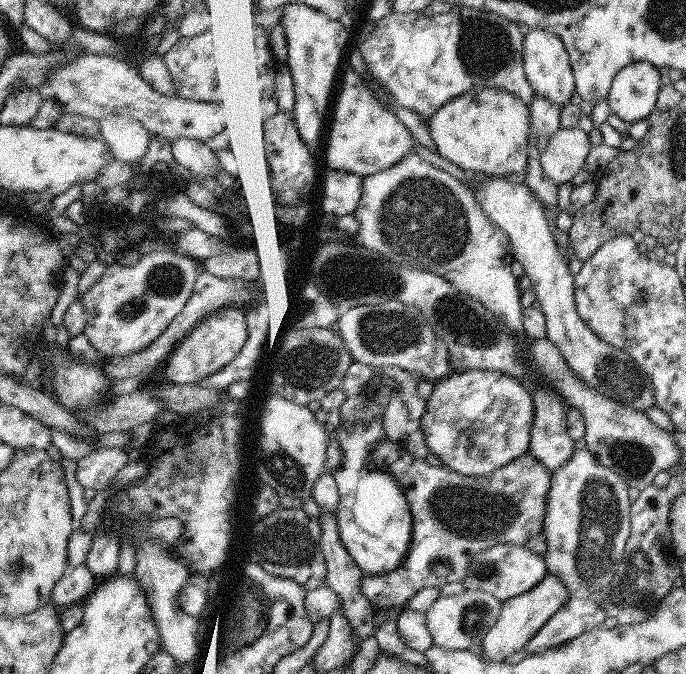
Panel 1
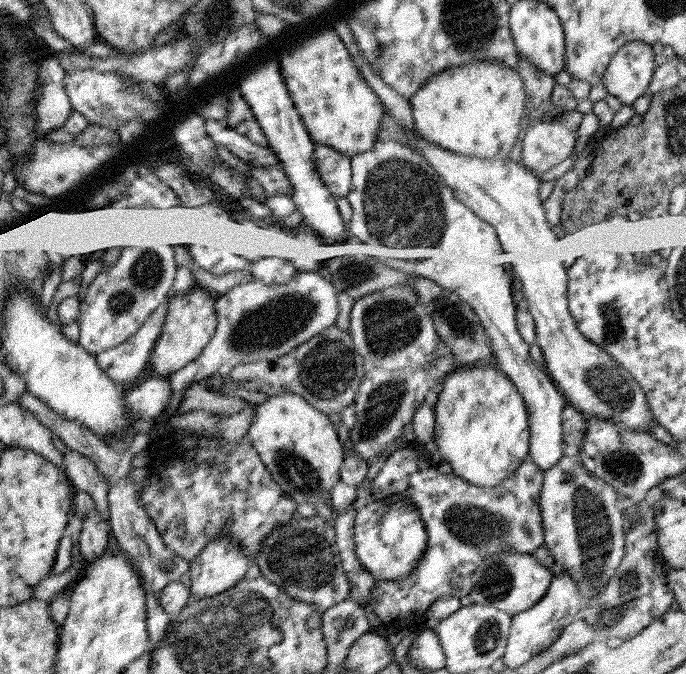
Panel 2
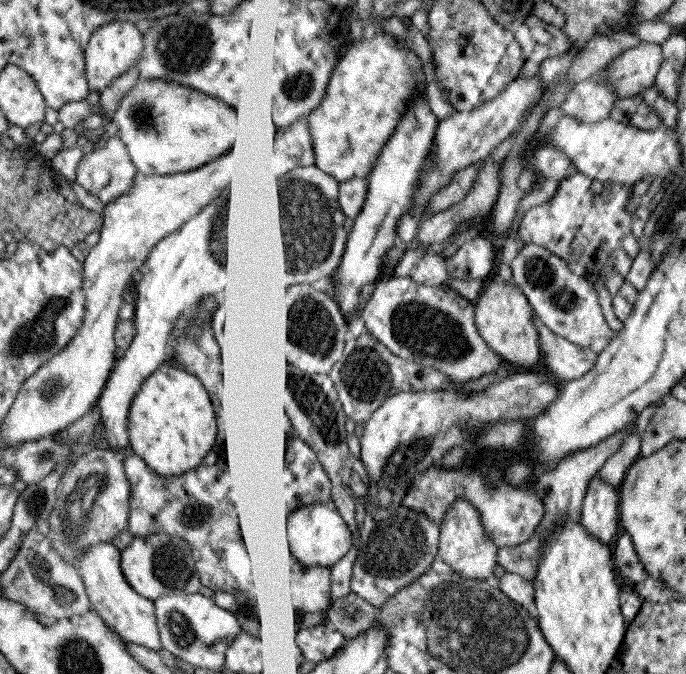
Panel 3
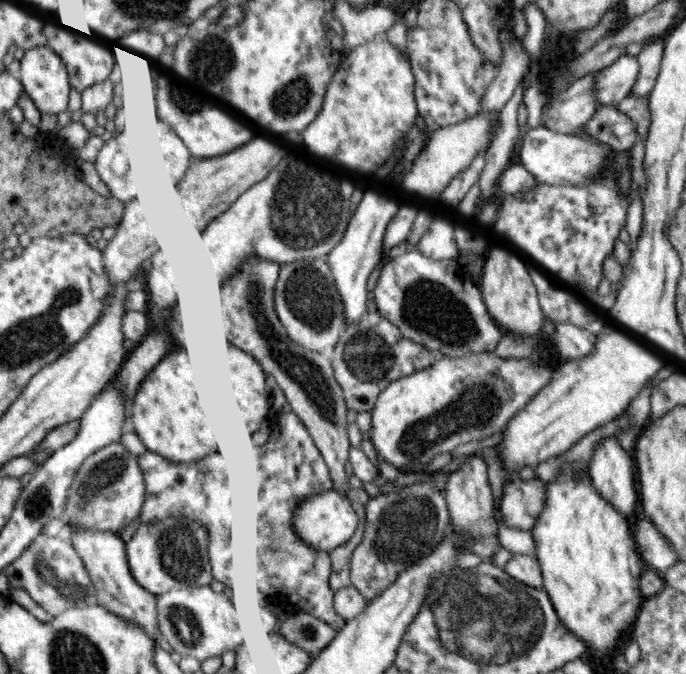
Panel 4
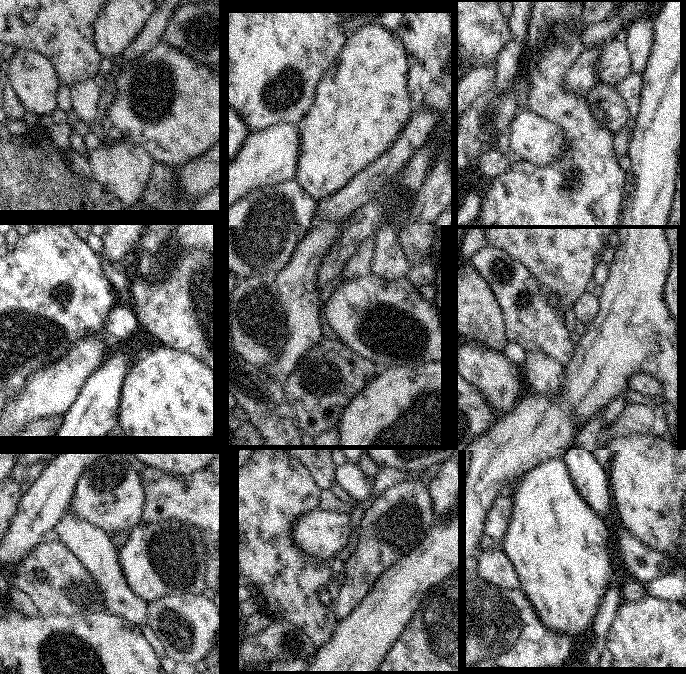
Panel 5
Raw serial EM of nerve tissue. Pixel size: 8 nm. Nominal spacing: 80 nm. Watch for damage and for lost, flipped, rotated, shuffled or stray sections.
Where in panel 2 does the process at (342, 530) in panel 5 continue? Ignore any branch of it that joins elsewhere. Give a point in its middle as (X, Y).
(390, 537)

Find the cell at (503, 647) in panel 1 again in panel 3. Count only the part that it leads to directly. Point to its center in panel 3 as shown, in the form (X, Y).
(110, 596)

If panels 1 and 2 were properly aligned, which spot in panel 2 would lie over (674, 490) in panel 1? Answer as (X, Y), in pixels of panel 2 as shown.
(661, 502)

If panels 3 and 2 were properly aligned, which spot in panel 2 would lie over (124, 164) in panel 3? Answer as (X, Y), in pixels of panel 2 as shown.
(526, 144)

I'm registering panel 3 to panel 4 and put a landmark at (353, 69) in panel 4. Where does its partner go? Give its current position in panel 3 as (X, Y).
(359, 54)

